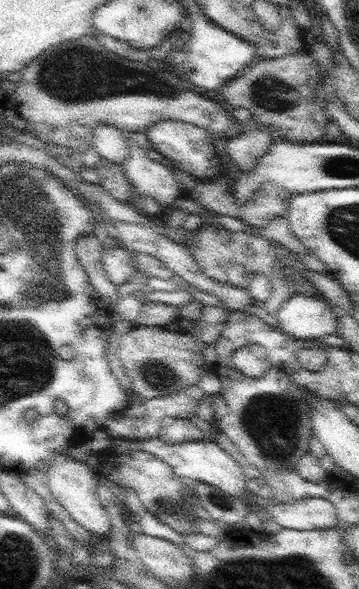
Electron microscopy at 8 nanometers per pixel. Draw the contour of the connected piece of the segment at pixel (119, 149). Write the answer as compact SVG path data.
M100 124L94 128L93 144L102 158L123 164L130 154L127 135L115 125Z

